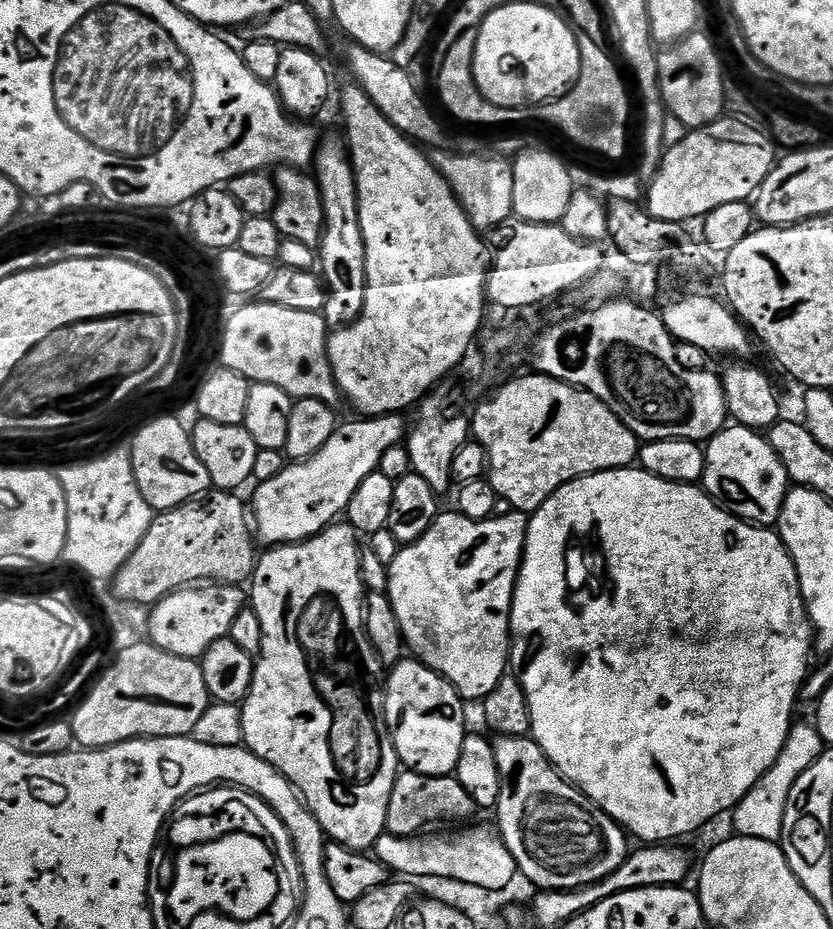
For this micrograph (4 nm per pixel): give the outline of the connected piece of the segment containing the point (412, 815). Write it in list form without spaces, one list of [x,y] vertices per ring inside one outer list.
[[[401,771],[390,794],[387,831],[393,836],[419,836],[441,826],[460,826],[478,809],[474,798],[457,782],[455,775],[423,776],[417,772]]]

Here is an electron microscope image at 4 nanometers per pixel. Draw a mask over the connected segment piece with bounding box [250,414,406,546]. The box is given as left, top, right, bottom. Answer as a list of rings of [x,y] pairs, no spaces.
[[[399,415],[355,419],[349,424],[337,423],[334,434],[330,434],[326,446],[322,446],[318,454],[308,460],[289,463],[278,478],[255,485],[256,497],[252,504],[250,500],[250,512],[254,517],[255,535],[261,545],[299,544],[339,521],[348,511],[354,490],[362,486],[371,472],[379,469],[382,454],[405,443],[406,428],[400,425]]]

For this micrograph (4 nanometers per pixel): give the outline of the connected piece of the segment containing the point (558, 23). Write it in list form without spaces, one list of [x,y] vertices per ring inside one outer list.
[[[514,2],[510,6],[502,6],[490,13],[480,24],[472,69],[478,90],[490,102],[494,102],[494,106],[525,110],[531,109],[531,104],[543,106],[557,100],[576,83],[580,73],[580,51],[576,32],[573,25],[557,9],[547,8],[539,2]]]

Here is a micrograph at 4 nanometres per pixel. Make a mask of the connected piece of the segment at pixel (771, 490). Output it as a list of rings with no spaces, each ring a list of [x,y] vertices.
[[[728,426],[706,444],[703,491],[734,516],[750,524],[775,525],[790,491],[788,472],[759,431]]]

